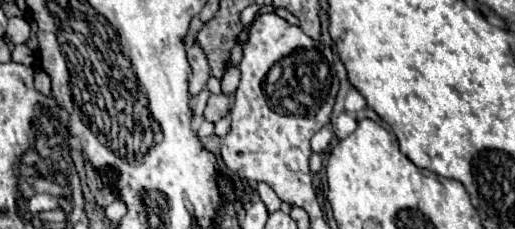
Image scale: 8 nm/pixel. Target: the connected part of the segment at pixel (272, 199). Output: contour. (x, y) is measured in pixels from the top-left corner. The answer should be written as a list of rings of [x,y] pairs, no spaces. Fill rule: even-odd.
[[[259,182],[257,192],[259,192],[261,200],[267,204],[269,212],[275,212],[275,210],[279,210],[279,208],[281,208],[281,200],[279,200],[279,196],[277,196],[277,194],[271,190],[271,186],[267,186],[265,182]]]

